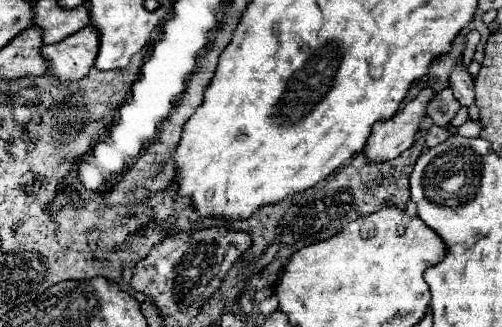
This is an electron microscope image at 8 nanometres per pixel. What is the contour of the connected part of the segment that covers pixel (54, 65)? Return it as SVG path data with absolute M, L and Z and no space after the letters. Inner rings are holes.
M86 25L54 45L44 45L42 55L48 63L48 73L56 75L62 83L78 81L86 77L94 65L98 55L98 35Z

